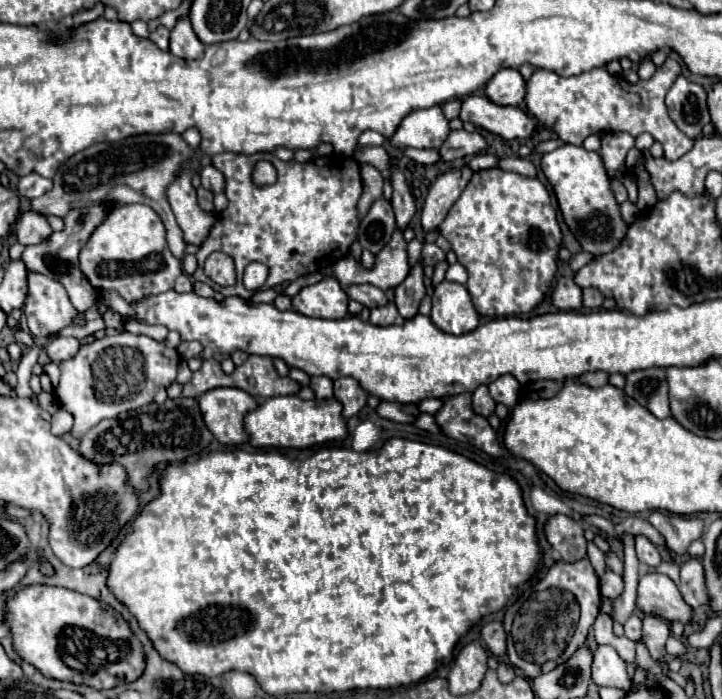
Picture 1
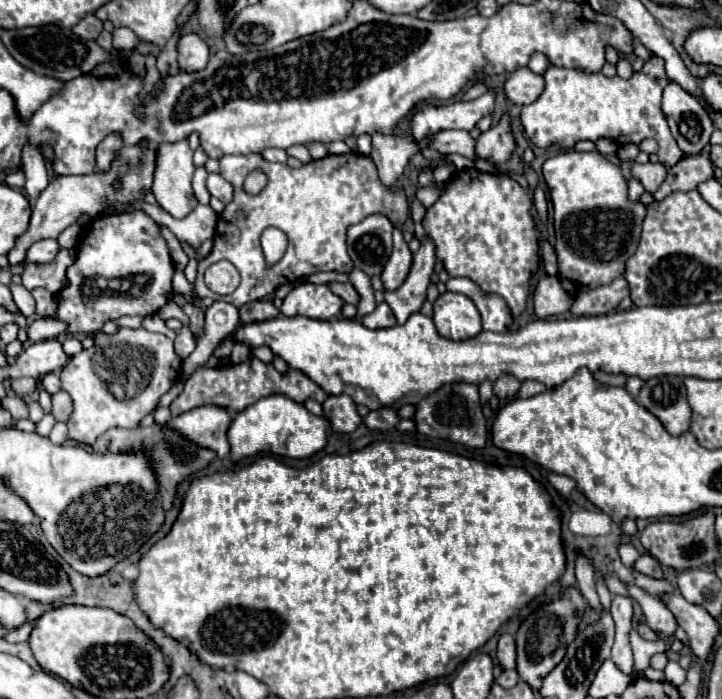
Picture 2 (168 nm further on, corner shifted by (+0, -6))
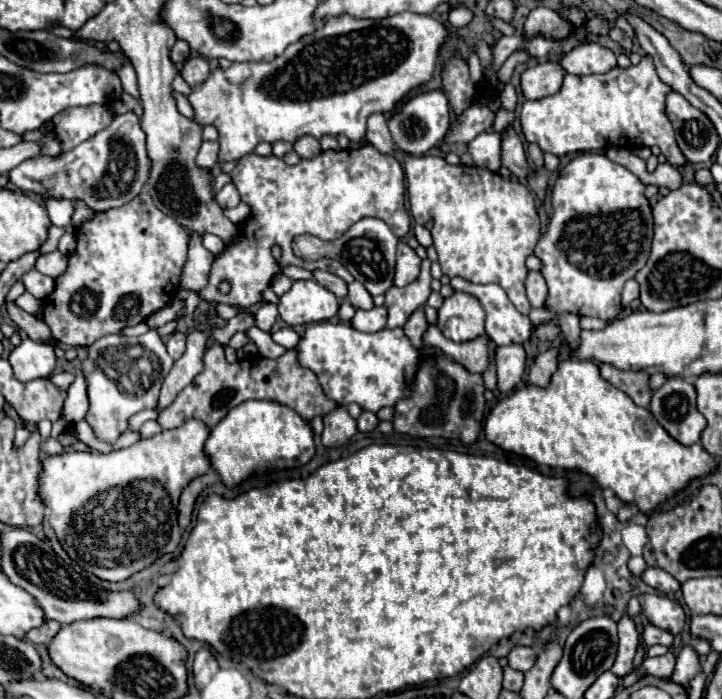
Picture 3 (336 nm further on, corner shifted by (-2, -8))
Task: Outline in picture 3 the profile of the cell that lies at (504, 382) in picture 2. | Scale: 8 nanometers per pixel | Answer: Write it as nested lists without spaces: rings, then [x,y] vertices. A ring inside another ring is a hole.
[[[520,344],[510,346],[498,346],[496,350],[496,372],[498,372],[498,390],[500,392],[512,392],[522,376],[524,376],[524,364],[526,354]]]

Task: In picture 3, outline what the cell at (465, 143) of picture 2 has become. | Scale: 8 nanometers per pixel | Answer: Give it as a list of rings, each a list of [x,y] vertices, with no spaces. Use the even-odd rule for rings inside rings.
[[[478,134],[472,142],[468,142],[468,152],[472,156],[472,166],[484,166],[496,172],[500,168],[500,134]]]

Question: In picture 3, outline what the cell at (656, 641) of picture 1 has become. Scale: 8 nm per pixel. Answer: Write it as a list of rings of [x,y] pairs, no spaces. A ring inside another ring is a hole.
[[[642,594],[642,610],[644,610],[646,618],[662,630],[680,634],[680,630],[684,628],[686,614],[684,614],[682,606],[676,600],[672,600],[670,596]]]

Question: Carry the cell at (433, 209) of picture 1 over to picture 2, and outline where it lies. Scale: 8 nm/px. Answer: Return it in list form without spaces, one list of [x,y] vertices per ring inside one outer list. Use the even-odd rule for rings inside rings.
[[[426,238],[420,250],[414,254],[414,262],[406,282],[396,290],[385,290],[380,278],[371,277],[372,287],[375,291],[382,291],[386,304],[392,308],[398,324],[404,324],[410,314],[418,312],[426,300],[426,290],[430,284],[430,276],[434,272],[436,254],[434,244]]]

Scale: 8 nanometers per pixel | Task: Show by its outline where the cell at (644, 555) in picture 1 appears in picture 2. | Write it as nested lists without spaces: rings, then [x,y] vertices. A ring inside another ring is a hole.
[[[646,552],[636,560],[634,568],[636,568],[640,574],[646,574],[646,576],[650,576],[650,578],[662,578],[662,568],[660,568],[658,560],[654,560],[654,558],[652,558],[650,554],[646,554]]]

